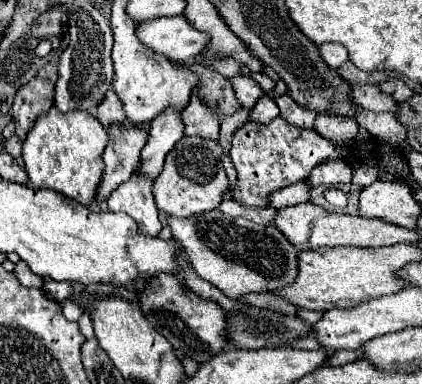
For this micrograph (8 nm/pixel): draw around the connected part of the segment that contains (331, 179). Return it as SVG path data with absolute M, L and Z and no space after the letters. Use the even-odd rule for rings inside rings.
M330 159L326 163L320 163L312 169L308 183L312 187L318 185L338 185L338 183L350 183L352 179L352 171L348 167L348 163L340 161L340 159Z

